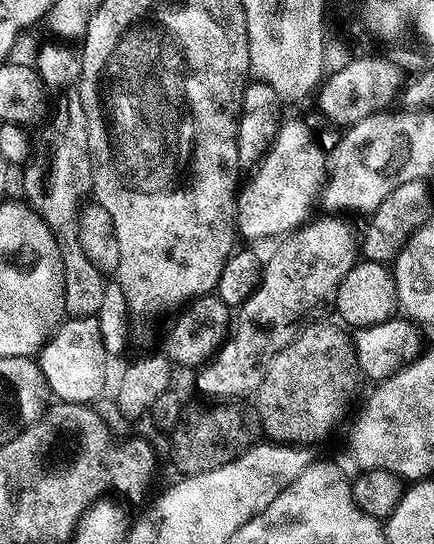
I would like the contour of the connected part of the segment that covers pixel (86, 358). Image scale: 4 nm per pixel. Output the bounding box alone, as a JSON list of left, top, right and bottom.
[39,316,111,403]

